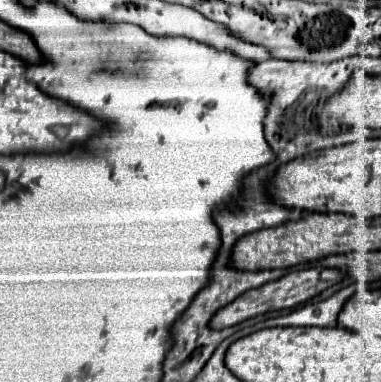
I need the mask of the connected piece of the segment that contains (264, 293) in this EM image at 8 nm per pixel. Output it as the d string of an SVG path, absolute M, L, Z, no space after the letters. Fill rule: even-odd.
M302 269L302 271L292 271L284 277L280 277L278 281L272 281L272 283L266 283L258 289L252 289L252 291L246 291L244 295L240 295L238 299L234 299L232 303L228 303L226 307L222 307L220 311L216 311L216 315L210 319L210 327L212 329L224 329L224 327L232 327L240 321L246 321L250 317L256 317L256 315L262 315L262 313L268 313L270 309L290 309L290 307L296 307L316 295L320 295L324 289L328 289L330 285L338 283L342 279L342 273L336 271L336 269Z

